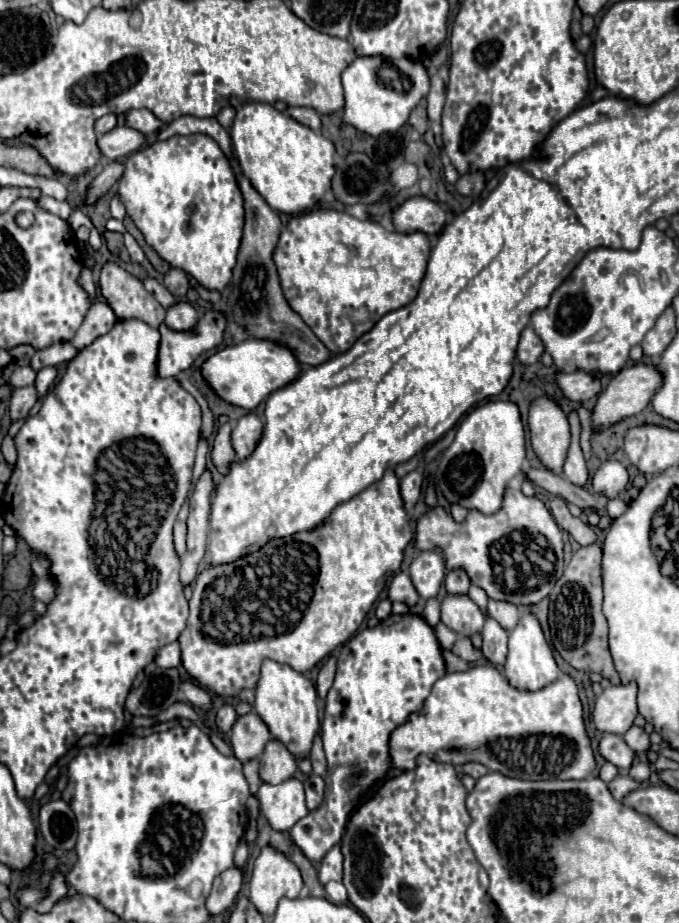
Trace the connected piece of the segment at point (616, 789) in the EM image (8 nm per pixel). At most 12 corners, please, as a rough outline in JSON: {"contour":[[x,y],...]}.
{"contour":[[618,774],[608,790],[616,800],[636,790],[640,782]]}

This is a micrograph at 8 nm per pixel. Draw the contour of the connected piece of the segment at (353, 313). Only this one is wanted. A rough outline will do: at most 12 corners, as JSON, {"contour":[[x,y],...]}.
{"contour":[[292,216],[274,252],[288,304],[332,354],[410,304],[424,232]]}

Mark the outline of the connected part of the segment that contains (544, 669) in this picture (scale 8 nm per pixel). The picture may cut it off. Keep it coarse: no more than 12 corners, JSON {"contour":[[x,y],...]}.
{"contour":[[534,614],[508,634],[504,676],[522,692],[560,676]]}

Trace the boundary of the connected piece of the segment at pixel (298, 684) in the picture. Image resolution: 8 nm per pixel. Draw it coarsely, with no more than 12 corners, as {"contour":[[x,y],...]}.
{"contour":[[264,660],[254,712],[294,754],[320,730],[316,688]]}

